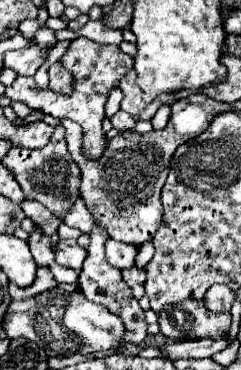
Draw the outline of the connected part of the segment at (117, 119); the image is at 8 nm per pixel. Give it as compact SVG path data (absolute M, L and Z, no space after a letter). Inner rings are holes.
M122 110L116 112L116 116L110 122L112 122L112 128L116 128L120 134L122 132L128 132L128 130L132 130L136 126L134 118L132 116L126 116L126 112L122 112Z

